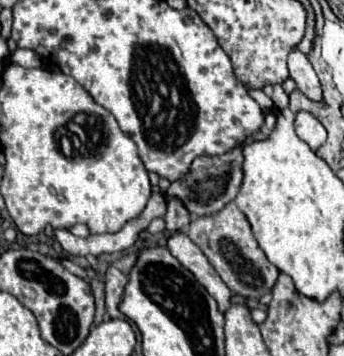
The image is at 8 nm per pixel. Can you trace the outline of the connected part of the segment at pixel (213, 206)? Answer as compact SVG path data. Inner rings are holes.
M241 147L223 153L221 157L197 157L191 165L191 173L187 173L181 181L173 181L167 189L169 197L181 197L185 207L191 215L209 215L221 211L229 201L235 199L239 187L241 187Z

